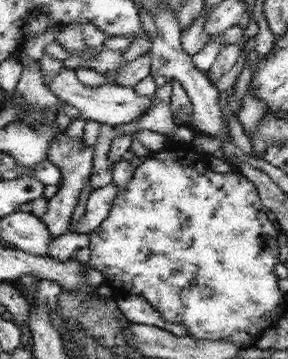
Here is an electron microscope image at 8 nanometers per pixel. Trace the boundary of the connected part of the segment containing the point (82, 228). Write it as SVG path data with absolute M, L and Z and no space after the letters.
M114 182L94 189L87 200L84 215L73 225L72 231L76 234L88 234L96 230L108 216L119 193L120 189Z

